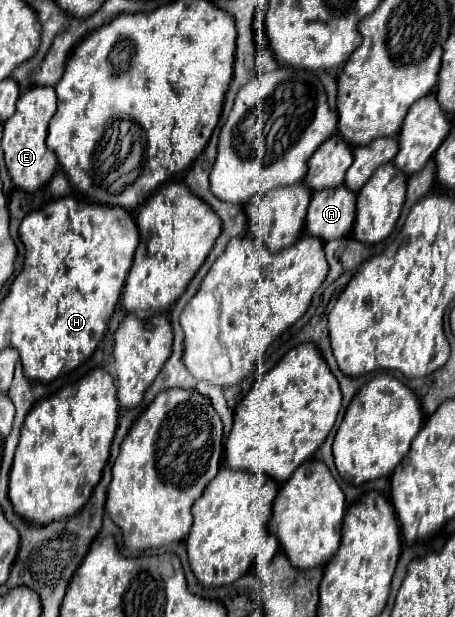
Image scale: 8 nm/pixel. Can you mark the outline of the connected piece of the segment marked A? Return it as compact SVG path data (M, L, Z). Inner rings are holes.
M340 185L312 193L306 215L306 231L322 241L340 239L352 233L356 217L356 193Z

